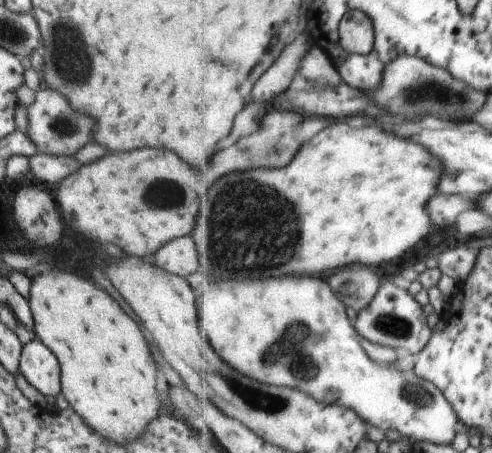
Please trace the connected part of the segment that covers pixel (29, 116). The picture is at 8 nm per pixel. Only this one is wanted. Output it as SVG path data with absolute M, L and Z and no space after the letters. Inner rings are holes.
M43 89L35 92L36 100L26 108L26 120L28 120L28 138L34 142L36 153L52 154L52 156L73 156L81 148L90 142L90 130L92 122L84 118L82 114L76 114L74 108L68 106L68 100L64 94L56 90Z

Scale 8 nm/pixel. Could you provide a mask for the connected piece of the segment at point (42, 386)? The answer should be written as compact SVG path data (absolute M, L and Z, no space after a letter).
M38 338L23 345L18 364L22 376L44 396L62 392L60 364L56 355Z

